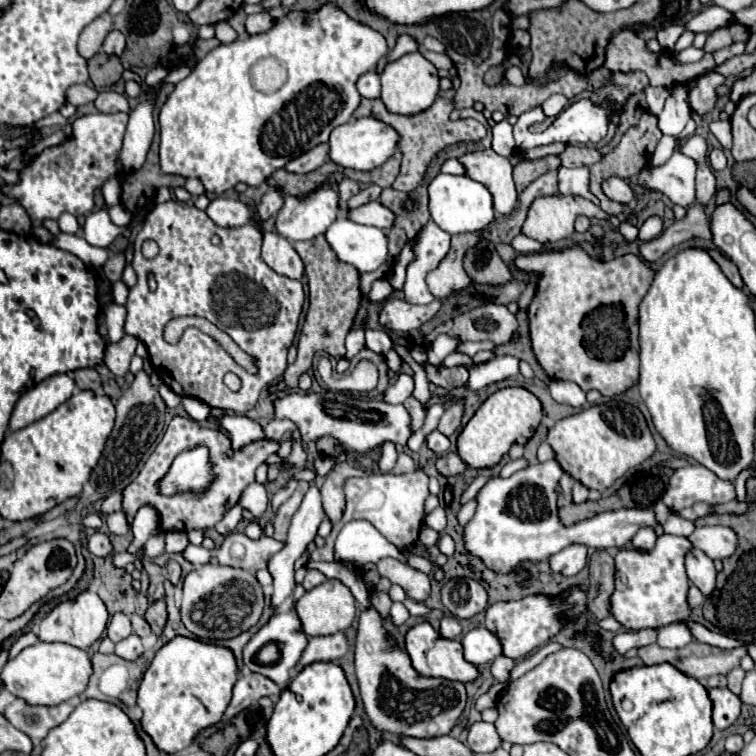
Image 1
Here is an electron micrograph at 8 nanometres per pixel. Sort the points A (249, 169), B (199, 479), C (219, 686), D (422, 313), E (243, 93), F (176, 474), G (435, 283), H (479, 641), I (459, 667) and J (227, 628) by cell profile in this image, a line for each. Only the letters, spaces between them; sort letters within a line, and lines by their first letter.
A E
B F
C
D
G
H
I
J

